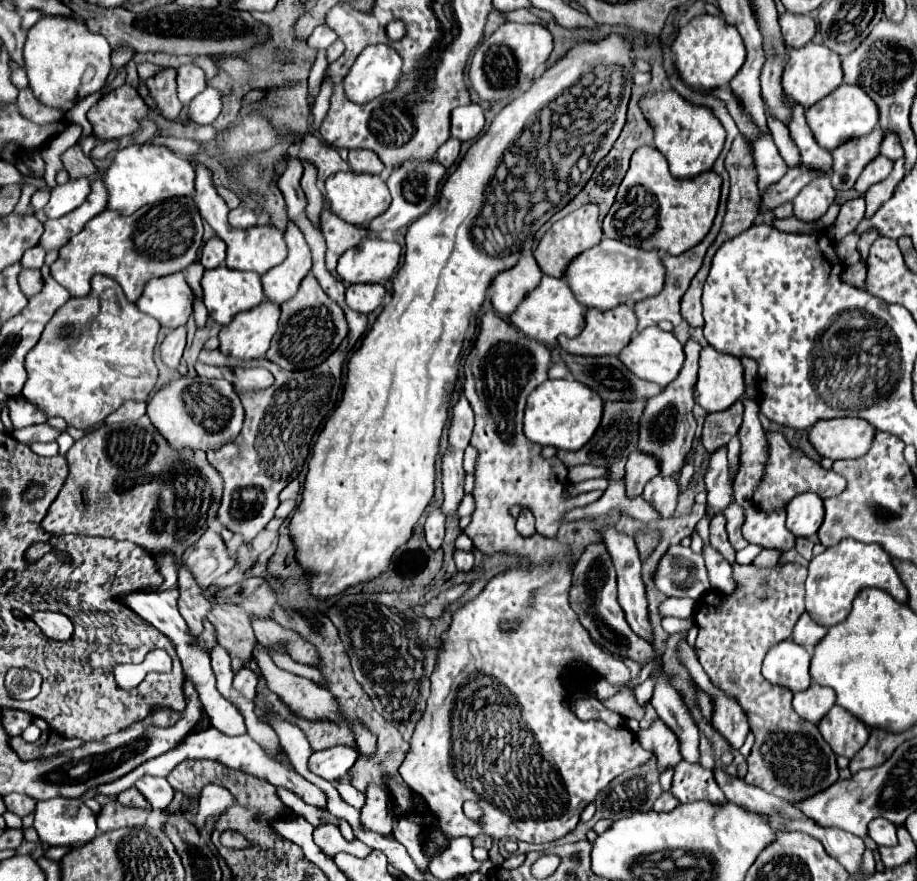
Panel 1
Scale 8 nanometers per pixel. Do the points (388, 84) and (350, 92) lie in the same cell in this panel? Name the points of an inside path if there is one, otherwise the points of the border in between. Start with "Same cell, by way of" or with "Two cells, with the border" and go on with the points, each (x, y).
Same cell, by way of (389, 83), (384, 71), (365, 85)

